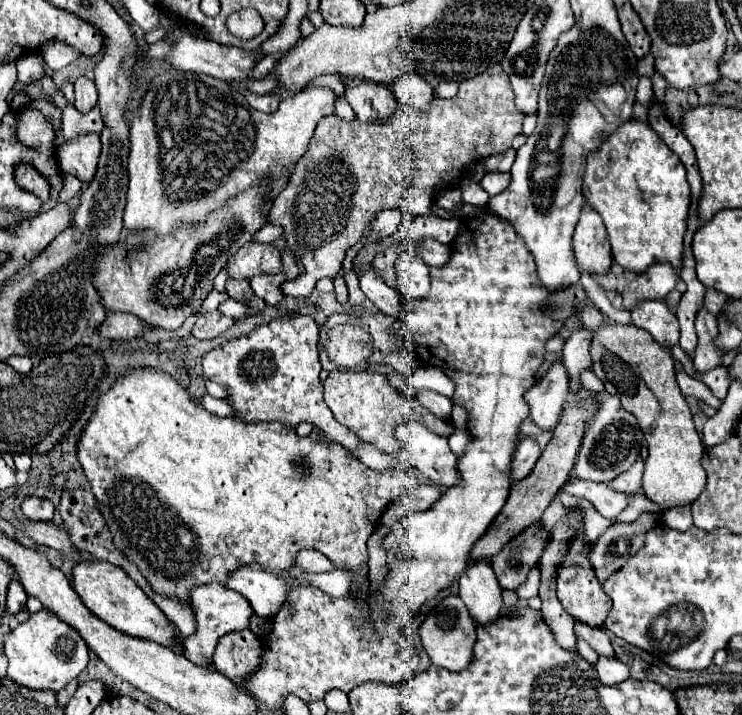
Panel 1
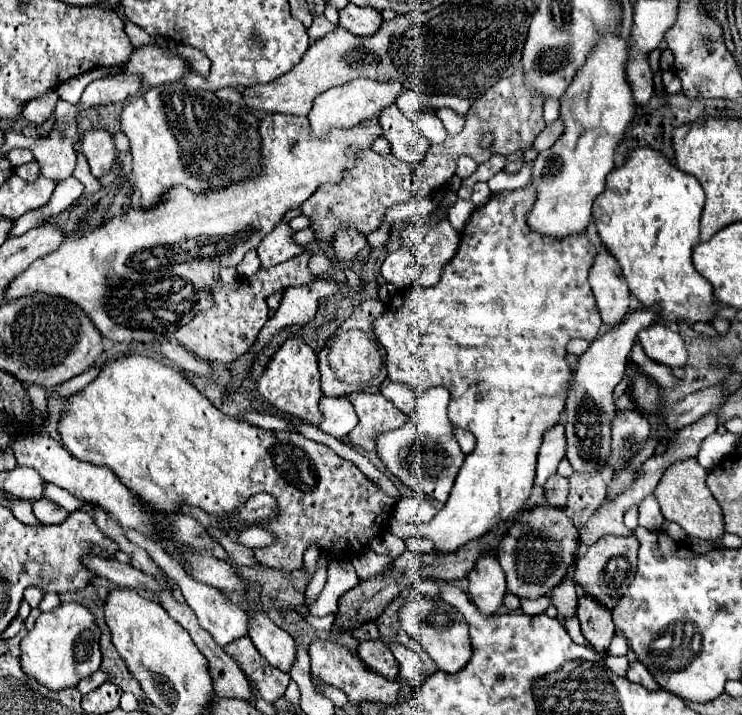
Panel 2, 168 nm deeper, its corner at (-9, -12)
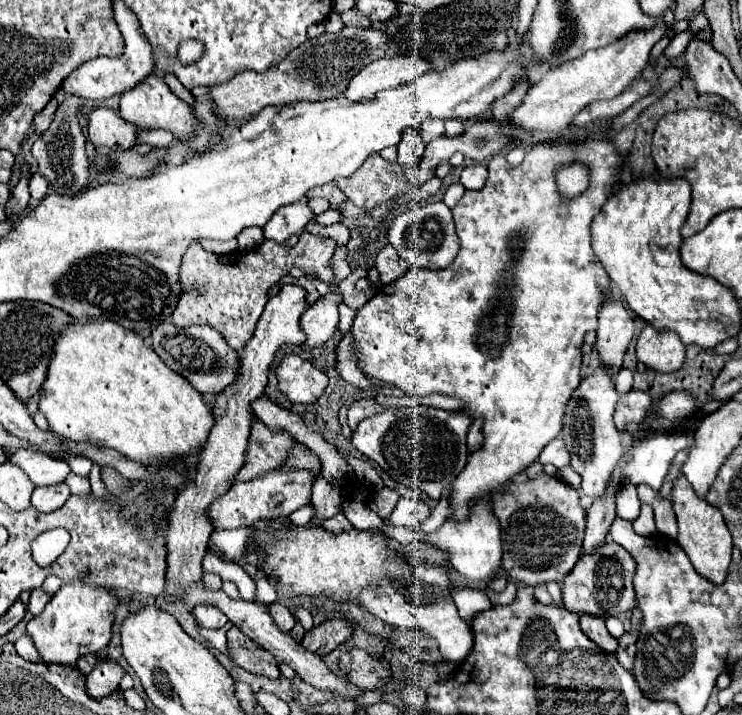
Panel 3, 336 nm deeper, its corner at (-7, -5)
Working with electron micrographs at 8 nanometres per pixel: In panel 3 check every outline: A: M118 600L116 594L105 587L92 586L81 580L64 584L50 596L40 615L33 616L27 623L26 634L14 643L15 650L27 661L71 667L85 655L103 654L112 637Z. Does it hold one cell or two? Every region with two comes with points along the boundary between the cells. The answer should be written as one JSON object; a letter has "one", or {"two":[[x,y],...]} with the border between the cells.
{"A":{"two":[[25,634],[32,641],[32,645],[42,661]]}}

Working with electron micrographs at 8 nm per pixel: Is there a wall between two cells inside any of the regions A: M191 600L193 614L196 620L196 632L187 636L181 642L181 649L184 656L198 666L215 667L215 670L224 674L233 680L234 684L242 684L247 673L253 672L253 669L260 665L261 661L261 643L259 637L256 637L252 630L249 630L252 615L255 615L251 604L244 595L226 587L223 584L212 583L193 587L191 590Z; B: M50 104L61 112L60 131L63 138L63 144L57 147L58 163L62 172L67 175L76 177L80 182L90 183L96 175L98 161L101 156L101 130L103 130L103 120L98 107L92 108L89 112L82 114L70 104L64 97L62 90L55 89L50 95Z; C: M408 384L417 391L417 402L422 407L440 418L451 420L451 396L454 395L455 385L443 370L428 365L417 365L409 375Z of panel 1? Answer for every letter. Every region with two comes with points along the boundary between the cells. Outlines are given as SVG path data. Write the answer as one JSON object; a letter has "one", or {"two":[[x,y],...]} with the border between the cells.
{"A":{"two":[[248,629],[229,631],[223,635],[216,643],[213,651],[212,665]]},"B":{"two":[[99,135],[94,132],[83,133],[74,139],[63,142]]},"C":{"two":[[417,391],[438,391],[450,397]]}}

